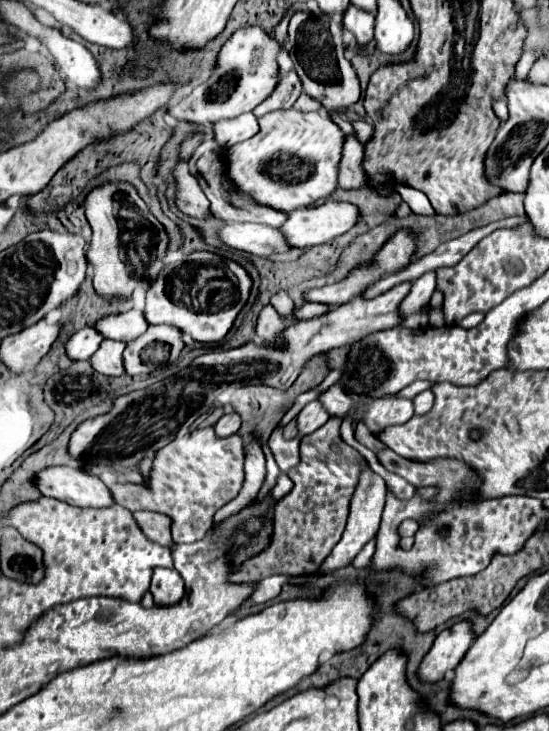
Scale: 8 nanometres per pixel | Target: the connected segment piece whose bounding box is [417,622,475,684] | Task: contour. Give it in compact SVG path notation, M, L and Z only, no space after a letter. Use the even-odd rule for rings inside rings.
M457 622L451 628L439 632L431 650L427 652L427 656L421 660L417 668L419 680L427 684L435 684L443 680L443 676L463 660L473 640L475 636L471 632L469 622Z

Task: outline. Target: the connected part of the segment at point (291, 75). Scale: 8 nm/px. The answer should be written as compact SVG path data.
M289 70L289 72L281 74L281 80L279 80L275 92L263 104L259 104L253 110L253 114L259 118L259 116L279 110L279 108L291 108L297 102L297 98L301 96L301 92L303 92L303 84L301 84L297 72Z

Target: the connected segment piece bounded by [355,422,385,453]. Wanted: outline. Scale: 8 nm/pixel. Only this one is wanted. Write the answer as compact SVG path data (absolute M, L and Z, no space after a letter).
M359 422L356 426L355 437L359 443L375 453L385 447L385 445L372 434L372 432L367 428L367 426L365 426L365 424L363 424L363 422Z

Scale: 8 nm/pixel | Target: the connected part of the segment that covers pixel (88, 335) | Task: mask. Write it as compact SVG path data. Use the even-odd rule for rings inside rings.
M87 326L87 328L75 332L65 342L65 352L71 360L89 360L93 356L93 352L99 348L101 340L103 338L91 326Z

